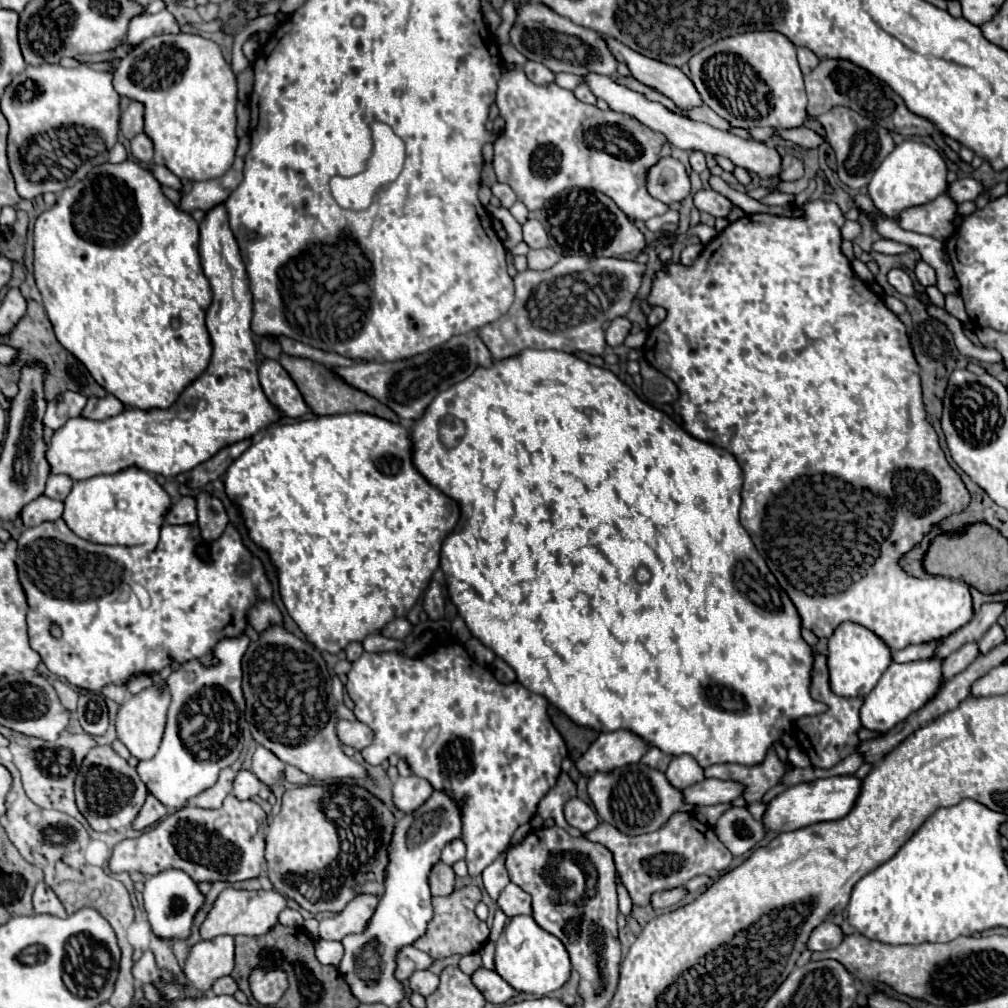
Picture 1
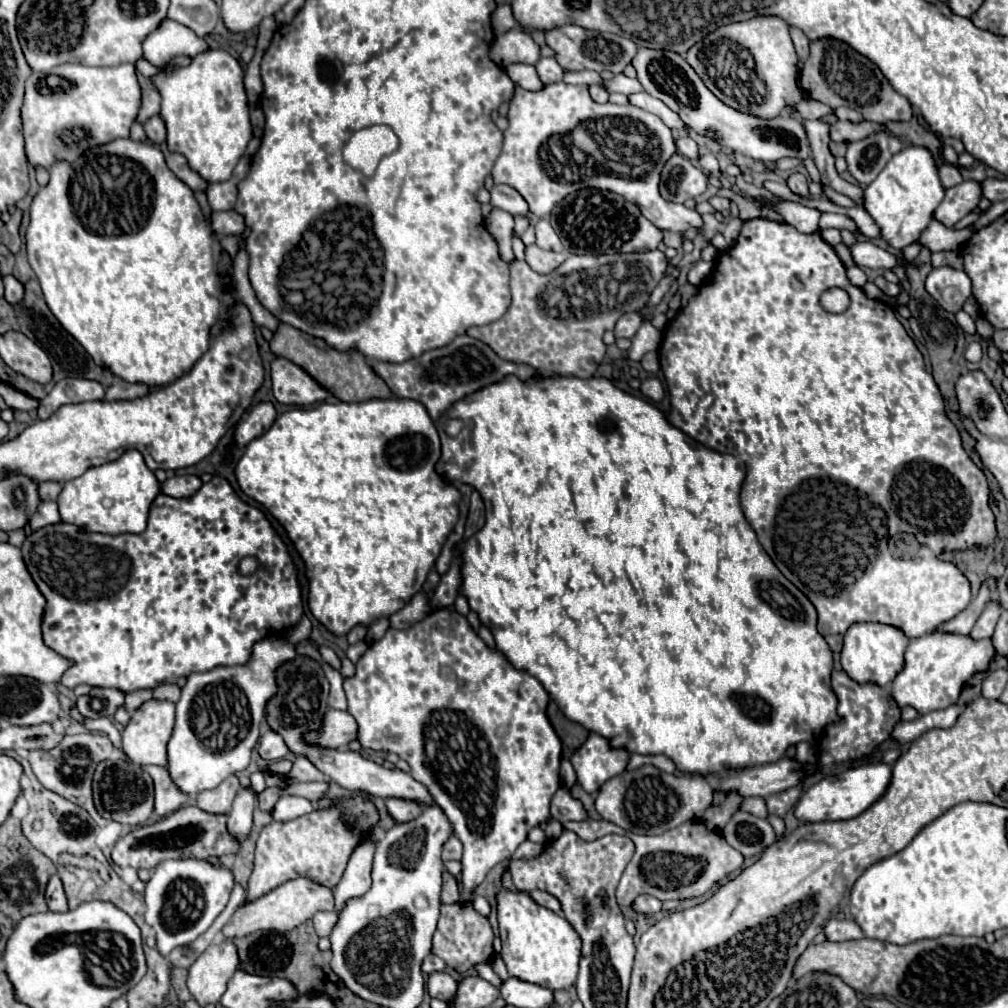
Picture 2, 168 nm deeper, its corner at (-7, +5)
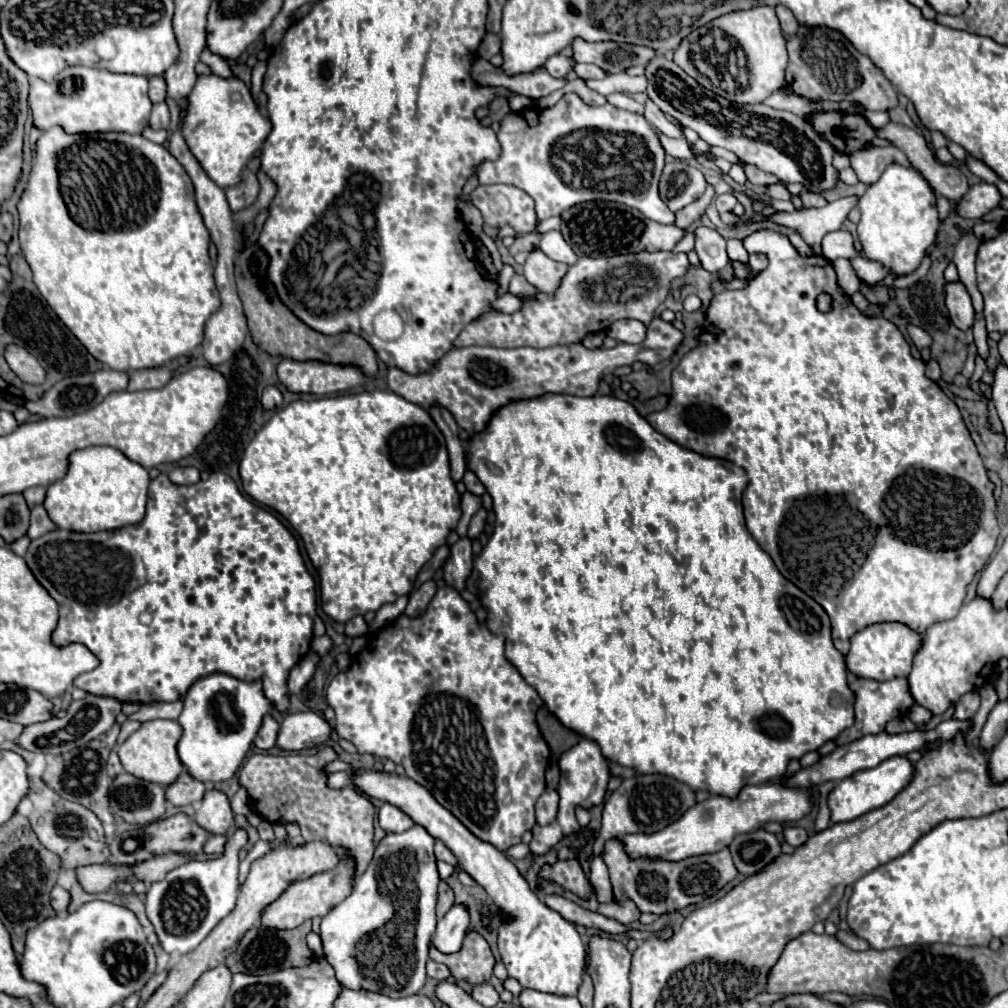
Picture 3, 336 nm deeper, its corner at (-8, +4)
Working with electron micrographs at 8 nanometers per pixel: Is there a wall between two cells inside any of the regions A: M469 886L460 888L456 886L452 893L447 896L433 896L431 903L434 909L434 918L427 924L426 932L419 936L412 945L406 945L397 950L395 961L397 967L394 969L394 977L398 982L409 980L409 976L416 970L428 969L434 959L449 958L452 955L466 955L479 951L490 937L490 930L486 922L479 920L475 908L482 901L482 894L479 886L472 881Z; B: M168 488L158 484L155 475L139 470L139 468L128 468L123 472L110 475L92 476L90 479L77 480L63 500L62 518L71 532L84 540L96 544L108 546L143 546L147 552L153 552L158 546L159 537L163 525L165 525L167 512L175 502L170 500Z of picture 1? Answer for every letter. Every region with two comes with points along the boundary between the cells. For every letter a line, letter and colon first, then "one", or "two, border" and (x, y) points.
A: two, border (410, 945), (424, 951), (433, 959)
B: one

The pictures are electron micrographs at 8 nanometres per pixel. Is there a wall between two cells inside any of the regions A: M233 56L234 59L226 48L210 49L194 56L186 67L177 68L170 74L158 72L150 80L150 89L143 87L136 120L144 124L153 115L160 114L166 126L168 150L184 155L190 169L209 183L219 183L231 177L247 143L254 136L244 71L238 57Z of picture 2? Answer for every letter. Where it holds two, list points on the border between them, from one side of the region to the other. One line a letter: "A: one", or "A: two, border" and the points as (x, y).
A: two, border (151, 86), (160, 95), (160, 113)

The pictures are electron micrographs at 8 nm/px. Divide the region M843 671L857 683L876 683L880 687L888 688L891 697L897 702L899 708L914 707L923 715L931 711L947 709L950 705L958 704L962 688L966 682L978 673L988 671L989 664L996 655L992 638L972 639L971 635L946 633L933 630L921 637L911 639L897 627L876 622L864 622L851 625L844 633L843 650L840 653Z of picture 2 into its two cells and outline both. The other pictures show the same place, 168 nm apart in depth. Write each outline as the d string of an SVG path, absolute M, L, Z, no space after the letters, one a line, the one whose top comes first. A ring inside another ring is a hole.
M864 622L851 625L844 633L841 667L857 683L876 683L880 687L890 688L895 676L905 667L904 654L909 638L897 627L876 622Z
M933 630L921 637L909 640L904 654L905 667L890 683L891 697L899 708L914 707L923 715L931 711L947 709L958 704L962 688L978 673L988 671L989 664L996 655L992 638L972 639L971 635L946 633Z

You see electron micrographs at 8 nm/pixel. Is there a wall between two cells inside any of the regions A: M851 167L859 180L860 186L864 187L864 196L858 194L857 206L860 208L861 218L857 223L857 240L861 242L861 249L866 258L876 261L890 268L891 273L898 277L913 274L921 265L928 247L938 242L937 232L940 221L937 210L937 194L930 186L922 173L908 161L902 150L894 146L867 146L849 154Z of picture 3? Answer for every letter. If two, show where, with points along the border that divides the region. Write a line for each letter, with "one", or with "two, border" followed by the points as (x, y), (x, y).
A: two, border (909, 165), (890, 163), (875, 181), (864, 188)

